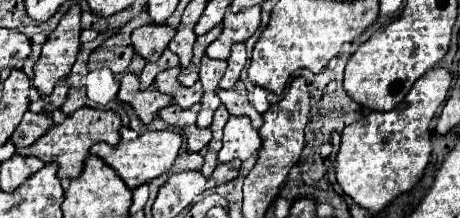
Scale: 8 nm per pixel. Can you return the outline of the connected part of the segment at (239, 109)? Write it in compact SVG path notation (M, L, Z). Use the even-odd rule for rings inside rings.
M239 80L231 90L223 90L219 88L217 90L217 96L221 98L221 102L227 106L229 114L231 116L249 116L251 122L253 122L253 128L259 130L261 128L261 114L253 108L253 104L249 102L247 98L247 90L245 90L245 84Z

